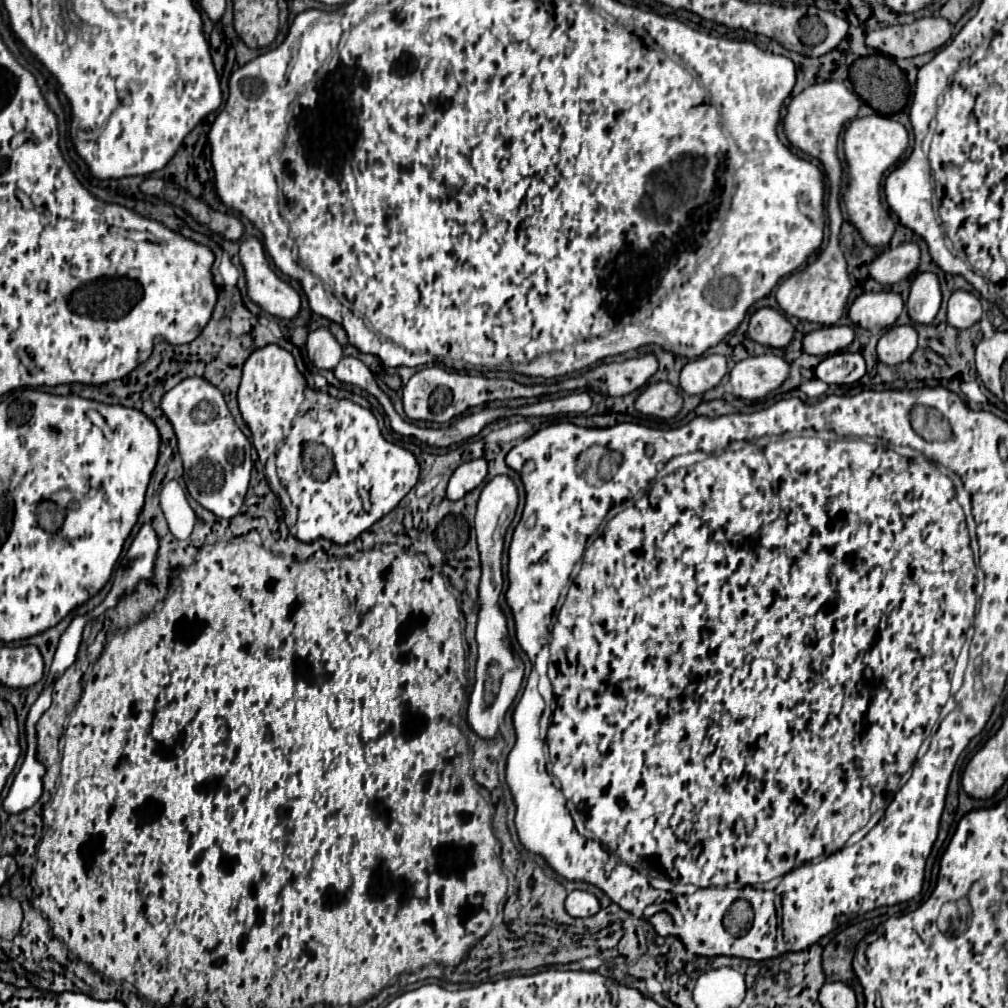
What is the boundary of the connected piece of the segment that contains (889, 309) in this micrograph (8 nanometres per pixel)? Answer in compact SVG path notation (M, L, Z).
M870 292L854 300L848 310L850 320L866 330L892 328L904 308L900 294L896 292Z

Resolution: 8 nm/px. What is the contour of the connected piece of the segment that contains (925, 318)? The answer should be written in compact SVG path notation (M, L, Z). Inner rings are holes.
M924 272L912 278L910 298L908 298L908 314L918 324L932 324L942 302L942 292L936 274Z

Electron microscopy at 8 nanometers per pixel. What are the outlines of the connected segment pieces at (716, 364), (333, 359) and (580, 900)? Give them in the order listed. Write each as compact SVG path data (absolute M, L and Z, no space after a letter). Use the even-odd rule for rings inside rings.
M702 356L688 362L680 372L680 388L686 394L704 394L718 386L726 376L726 358L724 356Z
M318 328L308 336L306 350L310 362L320 370L334 370L342 358L340 344L326 328Z
M572 890L566 898L566 912L574 918L588 918L600 910L598 898L584 890Z

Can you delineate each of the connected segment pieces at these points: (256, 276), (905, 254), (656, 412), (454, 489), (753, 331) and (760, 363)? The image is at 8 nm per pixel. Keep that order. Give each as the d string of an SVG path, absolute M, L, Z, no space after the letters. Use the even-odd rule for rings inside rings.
M256 238L242 240L242 244L240 244L240 262L242 262L242 268L244 268L244 276L246 276L248 298L254 304L258 304L266 314L278 316L282 320L290 320L290 318L294 318L298 314L298 310L300 310L300 294L288 282L284 282L282 278L278 278L274 274L274 270L270 268L270 264L266 260L264 248Z
M914 242L900 244L898 248L886 248L870 264L870 276L884 284L894 286L916 274L920 264L920 248Z
M670 382L650 384L636 400L634 408L642 414L656 416L662 420L674 418L682 408L682 396Z
M484 458L480 460L472 460L472 462L466 462L462 466L458 466L450 478L450 484L448 484L448 490L446 490L446 498L448 500L460 500L464 498L466 492L474 490L476 486L480 486L486 478L486 472L488 472L488 464Z
M760 308L752 314L748 324L748 334L752 342L770 346L770 348L786 348L794 340L794 326L788 318L772 308Z
M774 354L750 356L730 372L732 394L742 400L758 400L780 388L788 378L788 362Z

